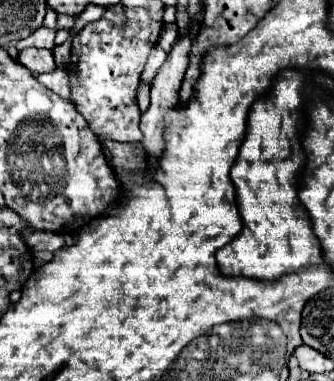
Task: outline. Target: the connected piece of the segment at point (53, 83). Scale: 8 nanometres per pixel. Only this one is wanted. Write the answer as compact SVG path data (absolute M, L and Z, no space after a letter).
M56 67L52 73L40 75L40 83L44 83L48 89L52 89L56 95L70 99L70 87L68 87L68 75L64 67Z

